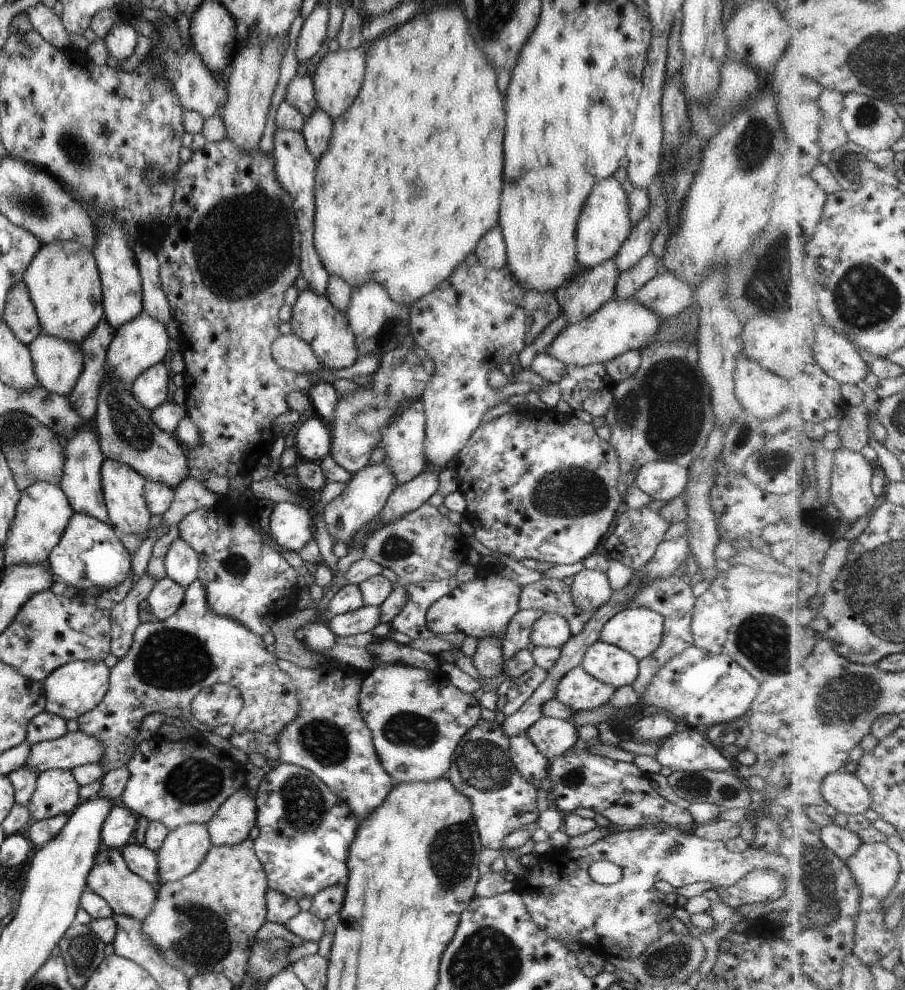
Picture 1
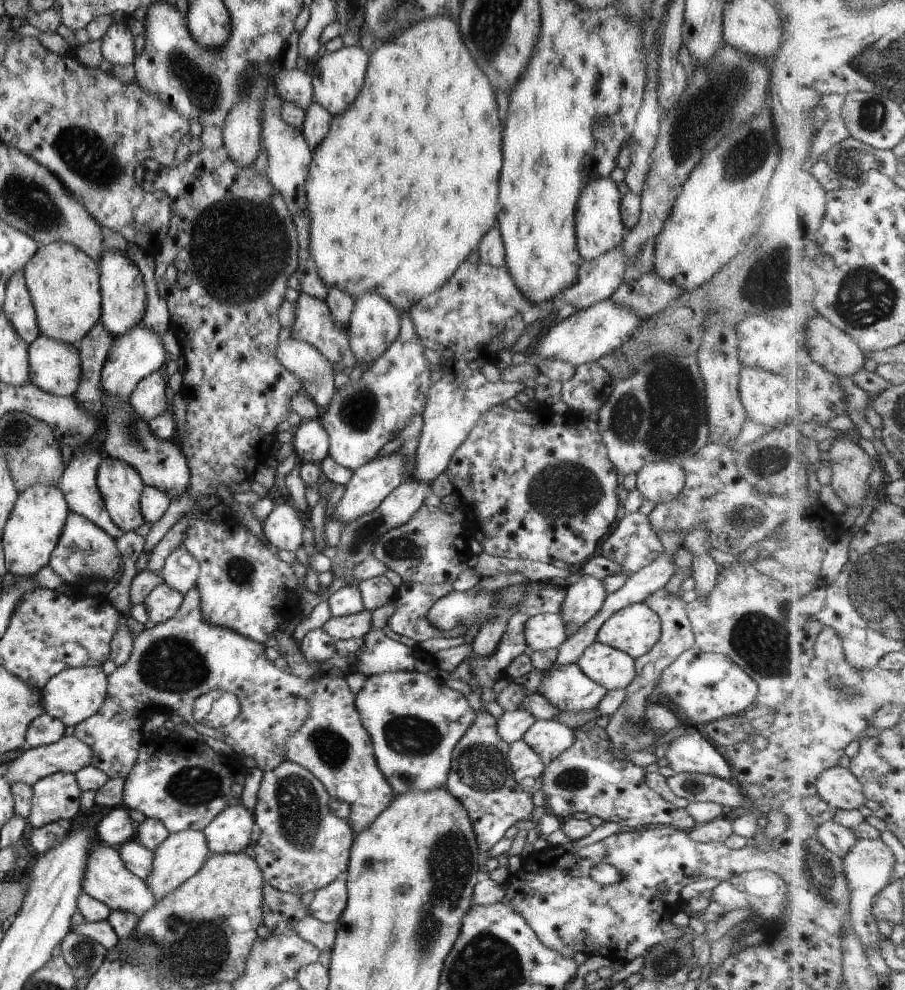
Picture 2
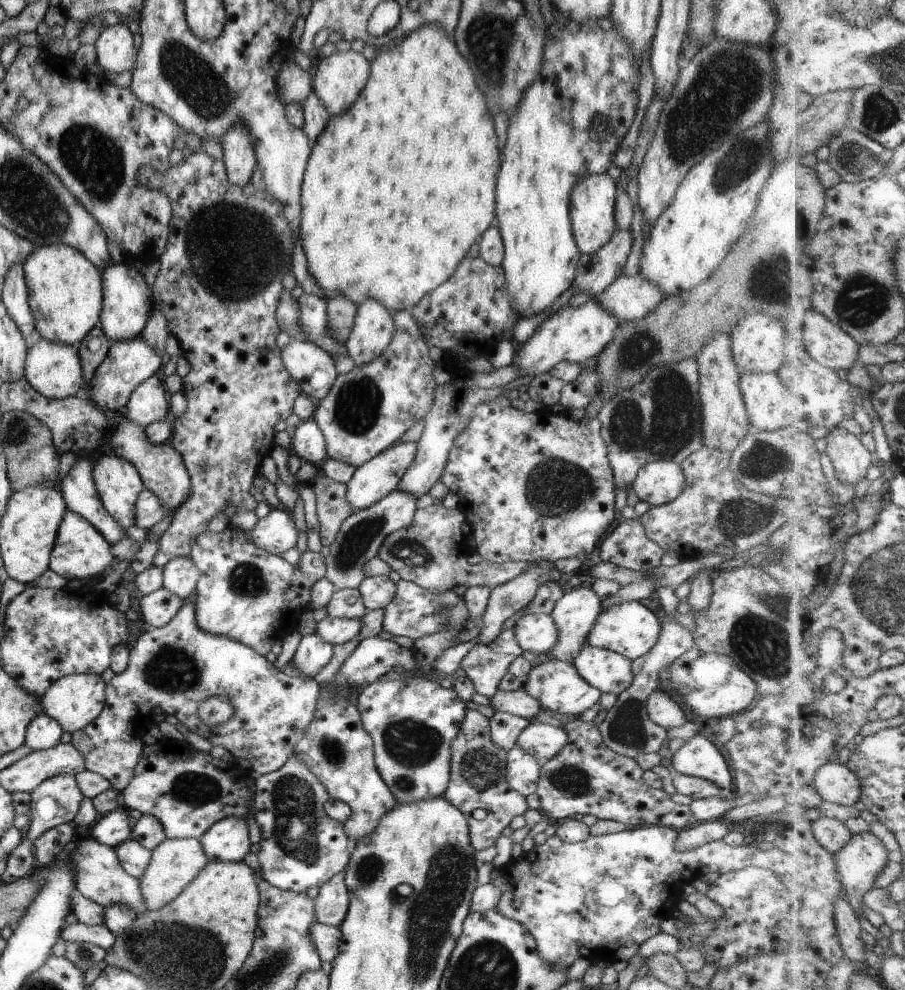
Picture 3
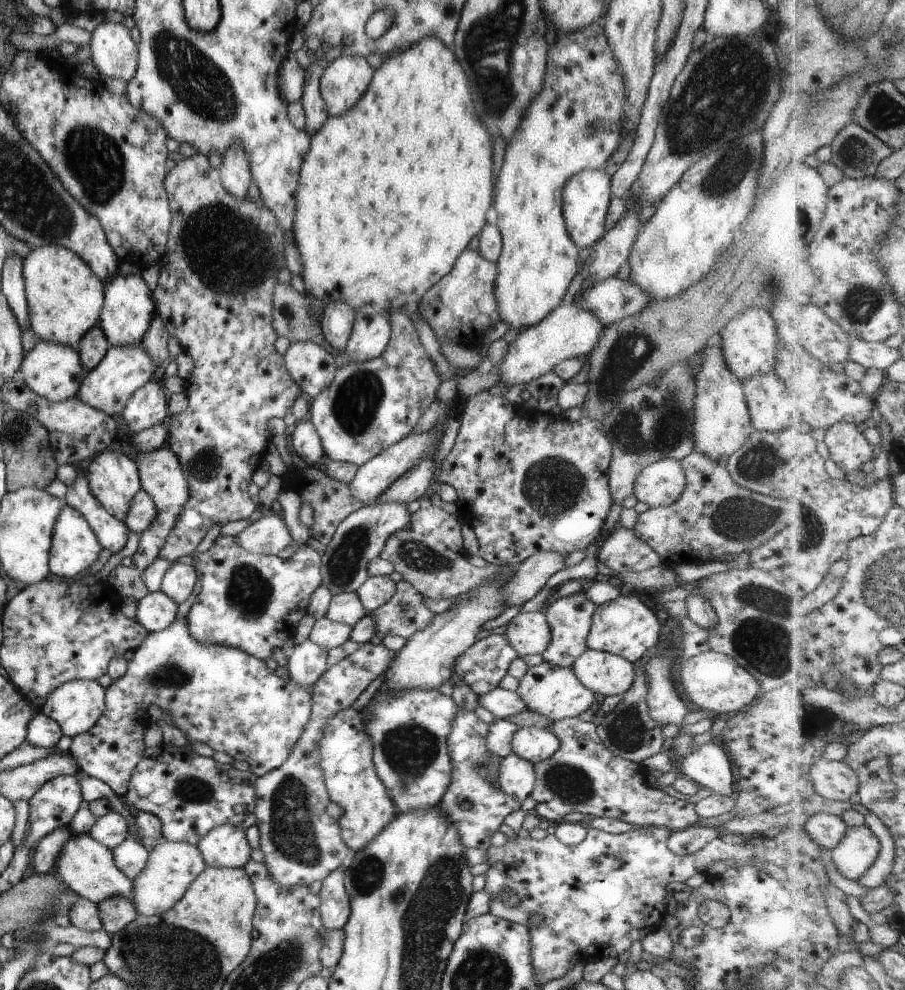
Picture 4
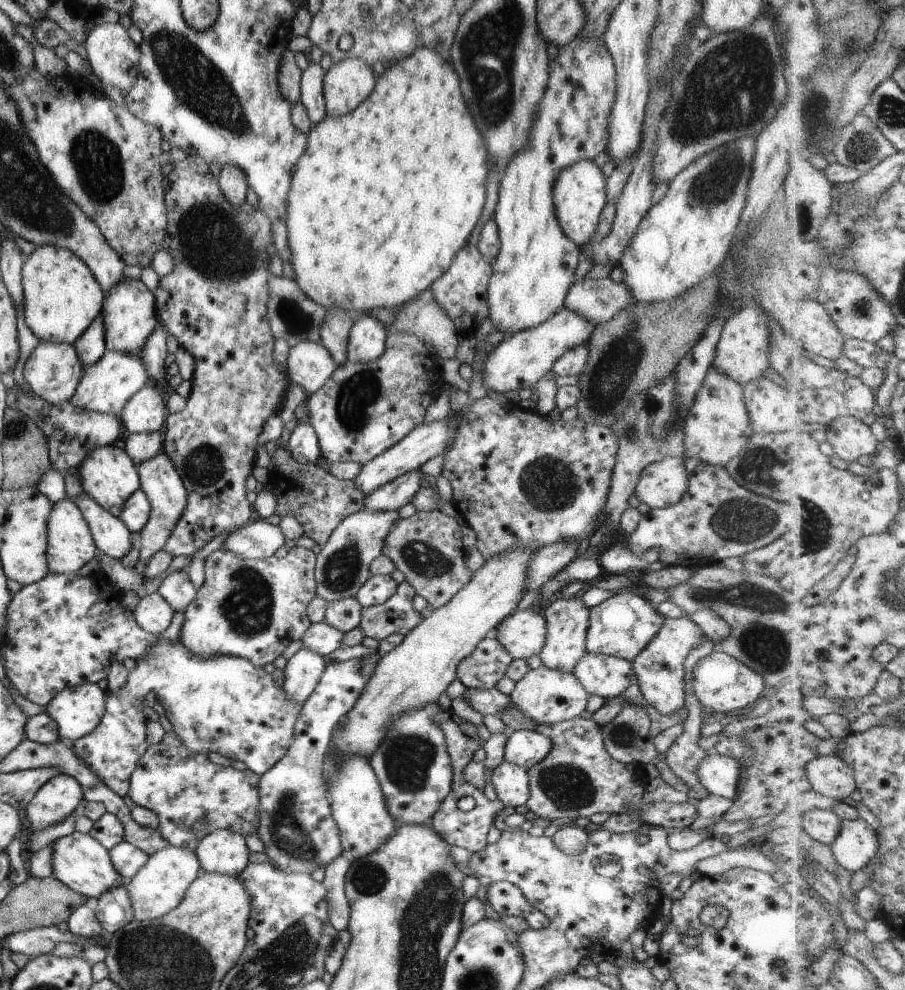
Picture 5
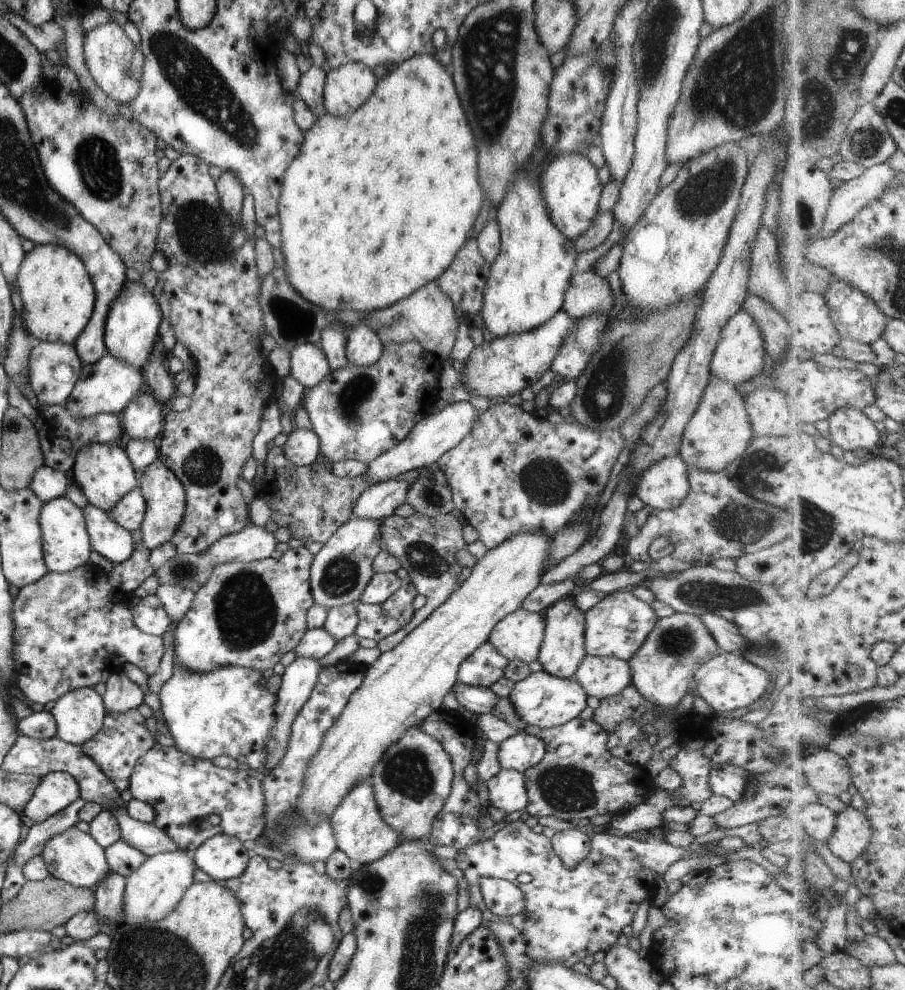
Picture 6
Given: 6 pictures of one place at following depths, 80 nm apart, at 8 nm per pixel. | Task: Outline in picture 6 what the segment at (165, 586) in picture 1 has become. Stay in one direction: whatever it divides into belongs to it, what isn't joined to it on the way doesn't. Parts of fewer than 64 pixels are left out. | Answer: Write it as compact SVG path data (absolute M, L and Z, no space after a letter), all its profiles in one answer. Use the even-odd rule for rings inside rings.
M148 595L133 607L132 623L148 635L162 635L171 629L172 622L155 595Z

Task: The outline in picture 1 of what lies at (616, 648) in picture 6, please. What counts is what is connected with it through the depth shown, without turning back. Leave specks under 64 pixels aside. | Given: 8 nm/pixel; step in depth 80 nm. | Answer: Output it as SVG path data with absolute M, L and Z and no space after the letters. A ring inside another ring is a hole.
M625 607L615 613L599 631L598 640L616 646L634 656L637 660L647 657L657 648L663 638L663 617L645 607Z

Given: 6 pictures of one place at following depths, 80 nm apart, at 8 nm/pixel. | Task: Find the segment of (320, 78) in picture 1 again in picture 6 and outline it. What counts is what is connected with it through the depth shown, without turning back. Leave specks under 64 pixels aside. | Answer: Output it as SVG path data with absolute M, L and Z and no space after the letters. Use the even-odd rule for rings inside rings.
M348 62L326 73L322 94L325 110L340 117L361 106L373 92L377 78L369 66Z

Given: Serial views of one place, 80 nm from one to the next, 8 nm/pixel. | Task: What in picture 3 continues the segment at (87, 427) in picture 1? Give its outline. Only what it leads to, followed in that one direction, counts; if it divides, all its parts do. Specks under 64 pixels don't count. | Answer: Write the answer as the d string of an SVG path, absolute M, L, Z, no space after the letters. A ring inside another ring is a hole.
M89 456L77 457L68 474L59 480L67 509L82 516L110 545L119 542L125 530L106 513L92 479Z

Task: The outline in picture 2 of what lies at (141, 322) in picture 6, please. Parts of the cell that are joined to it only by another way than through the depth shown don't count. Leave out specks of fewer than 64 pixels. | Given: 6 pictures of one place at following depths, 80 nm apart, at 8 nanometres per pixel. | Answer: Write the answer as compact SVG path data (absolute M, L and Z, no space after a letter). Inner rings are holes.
M102 250L98 264L98 285L100 288L99 321L110 332L111 336L121 336L139 325L146 307L146 294L142 274L139 269L119 251Z

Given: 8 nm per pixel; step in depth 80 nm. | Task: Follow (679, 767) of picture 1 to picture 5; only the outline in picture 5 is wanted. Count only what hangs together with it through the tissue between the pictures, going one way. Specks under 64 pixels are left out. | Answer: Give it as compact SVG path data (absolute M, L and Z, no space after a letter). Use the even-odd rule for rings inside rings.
M708 751L694 770L705 790L729 800L736 796L740 766L732 758Z

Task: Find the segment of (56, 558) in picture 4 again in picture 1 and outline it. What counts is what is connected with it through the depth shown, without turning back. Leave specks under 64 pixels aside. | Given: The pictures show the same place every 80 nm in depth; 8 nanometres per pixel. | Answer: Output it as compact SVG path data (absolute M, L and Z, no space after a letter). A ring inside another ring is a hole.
M74 512L69 517L59 542L49 551L47 559L54 578L77 592L90 586L101 586L107 591L130 572L130 557L127 549L119 542L117 531L88 514Z

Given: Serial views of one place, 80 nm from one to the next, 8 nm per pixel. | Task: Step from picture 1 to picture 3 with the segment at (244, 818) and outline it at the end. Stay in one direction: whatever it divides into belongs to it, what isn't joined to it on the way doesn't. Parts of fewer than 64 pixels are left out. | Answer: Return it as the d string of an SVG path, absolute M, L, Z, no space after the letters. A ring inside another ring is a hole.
M228 816L214 822L200 836L202 851L208 861L238 863L249 852L249 836L245 819Z

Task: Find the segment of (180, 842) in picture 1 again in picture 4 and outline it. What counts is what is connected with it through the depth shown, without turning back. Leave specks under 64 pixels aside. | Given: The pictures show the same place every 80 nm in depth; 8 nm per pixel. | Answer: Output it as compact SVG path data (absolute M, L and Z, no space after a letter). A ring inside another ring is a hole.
M165 840L159 842L149 850L147 862L141 872L132 878L130 901L134 904L136 914L151 917L169 910L205 867L206 864L196 845Z

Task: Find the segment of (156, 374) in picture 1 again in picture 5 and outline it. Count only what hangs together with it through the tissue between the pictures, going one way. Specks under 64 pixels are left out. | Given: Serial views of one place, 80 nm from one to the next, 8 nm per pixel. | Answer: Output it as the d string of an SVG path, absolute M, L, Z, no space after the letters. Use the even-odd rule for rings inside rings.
M143 385L117 414L129 434L158 431L165 422L165 396L157 385Z

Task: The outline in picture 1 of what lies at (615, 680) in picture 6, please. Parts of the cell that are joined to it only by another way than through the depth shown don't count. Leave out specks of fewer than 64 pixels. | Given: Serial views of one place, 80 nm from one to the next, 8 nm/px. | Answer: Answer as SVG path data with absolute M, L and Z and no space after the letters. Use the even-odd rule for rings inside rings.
M599 640L584 650L580 665L589 676L614 689L630 685L638 673L638 660L634 656Z

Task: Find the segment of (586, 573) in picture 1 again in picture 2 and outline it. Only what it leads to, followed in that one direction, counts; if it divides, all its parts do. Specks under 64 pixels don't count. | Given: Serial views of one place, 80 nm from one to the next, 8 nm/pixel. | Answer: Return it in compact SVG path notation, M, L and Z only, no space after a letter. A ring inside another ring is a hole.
M583 572L575 584L567 585L560 612L557 612L567 629L567 637L593 618L606 596L602 581Z

